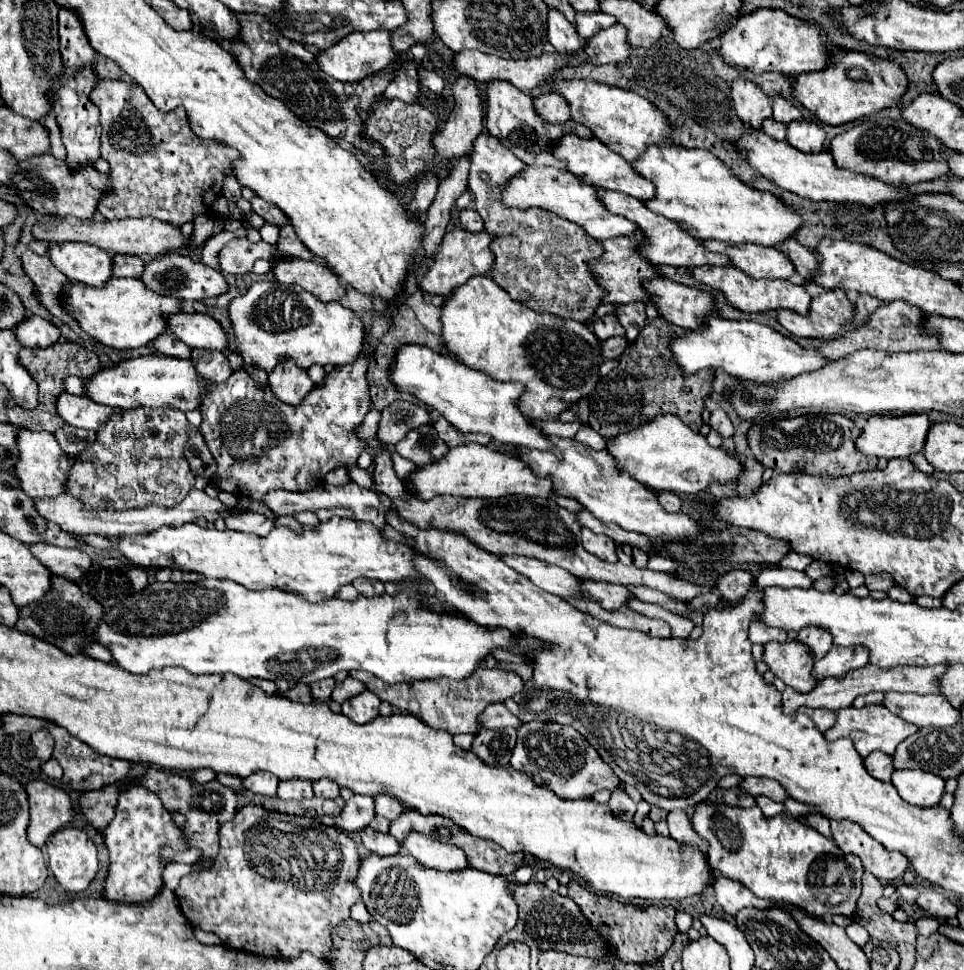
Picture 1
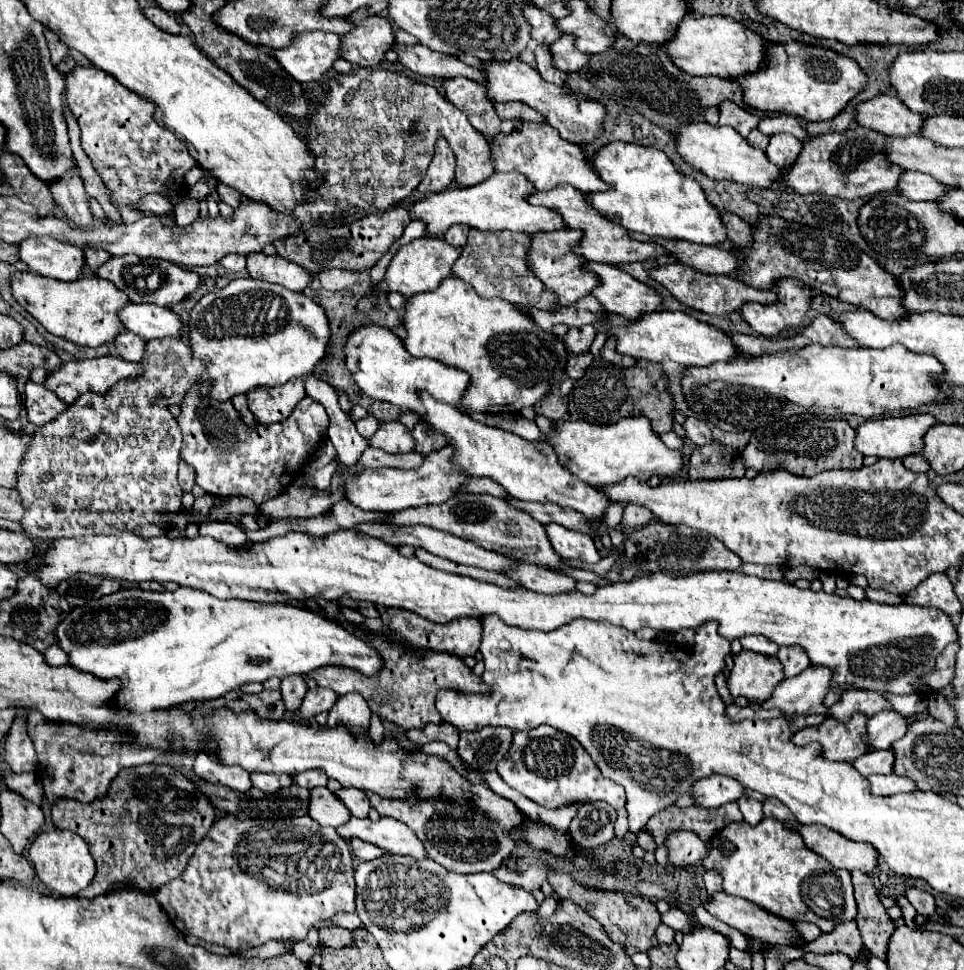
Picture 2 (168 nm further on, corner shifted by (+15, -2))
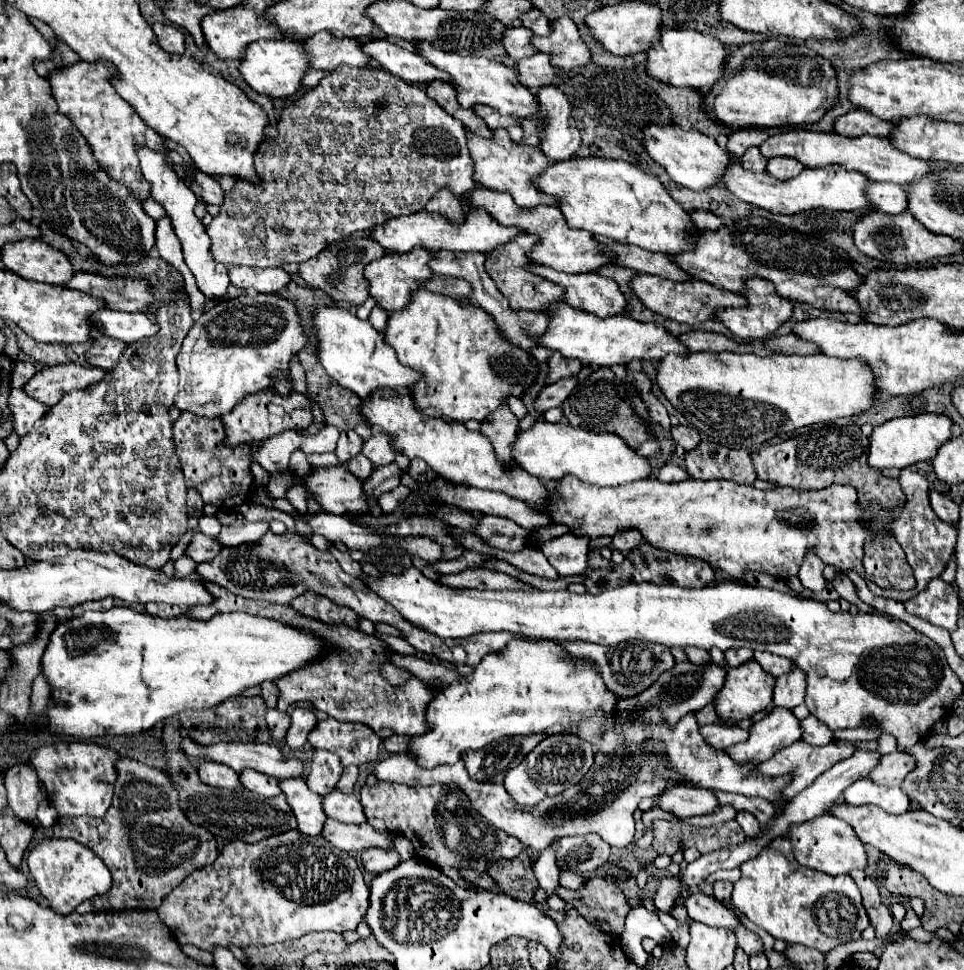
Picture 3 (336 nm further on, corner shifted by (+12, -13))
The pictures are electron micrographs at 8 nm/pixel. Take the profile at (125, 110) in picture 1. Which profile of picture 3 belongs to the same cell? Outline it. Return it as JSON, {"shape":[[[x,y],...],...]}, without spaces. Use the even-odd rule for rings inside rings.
{"shape":[[[75,63],[67,69],[53,71],[49,75],[49,83],[59,105],[59,111],[71,119],[71,123],[79,129],[79,133],[87,139],[87,145],[99,165],[113,181],[125,185],[129,195],[137,201],[145,201],[151,197],[151,183],[143,177],[139,167],[139,149],[151,149],[155,153],[169,155],[165,139],[159,133],[151,131],[139,115],[135,115],[133,107],[125,103],[115,91],[111,77],[115,77],[115,67],[111,63]]]}

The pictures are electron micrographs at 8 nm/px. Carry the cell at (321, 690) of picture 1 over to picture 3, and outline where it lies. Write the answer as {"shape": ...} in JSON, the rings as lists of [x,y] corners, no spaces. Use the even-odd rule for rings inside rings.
{"shape":[[[269,709],[267,713],[267,725],[271,727],[271,733],[277,741],[281,741],[287,733],[287,727],[289,727],[291,719],[289,719],[289,713],[287,711],[279,711],[279,709]]]}

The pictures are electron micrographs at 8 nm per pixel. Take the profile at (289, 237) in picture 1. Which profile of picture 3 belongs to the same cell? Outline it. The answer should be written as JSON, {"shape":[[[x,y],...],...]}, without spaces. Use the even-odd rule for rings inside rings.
{"shape":[[[347,237],[337,243],[327,245],[317,257],[299,263],[299,277],[305,279],[305,283],[311,289],[321,289],[327,293],[337,305],[347,307],[359,307],[369,297],[369,281],[365,279],[365,267],[387,255],[387,249],[383,249],[375,239],[371,237]]]}

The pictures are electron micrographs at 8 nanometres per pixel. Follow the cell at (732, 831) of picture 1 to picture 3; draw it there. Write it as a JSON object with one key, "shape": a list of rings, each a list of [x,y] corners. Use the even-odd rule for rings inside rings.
{"shape":[[[775,837],[755,859],[749,859],[739,869],[741,869],[741,879],[733,887],[731,903],[749,921],[769,931],[773,937],[781,937],[787,943],[799,943],[805,947],[813,947],[821,953],[829,953],[837,945],[859,939],[861,931],[869,925],[869,919],[861,905],[861,895],[859,895],[859,889],[855,887],[855,881],[849,875],[833,877],[833,875],[827,875],[827,873],[821,873],[809,867],[801,867],[793,857],[791,843],[787,837]],[[823,899],[833,899],[833,911],[827,909],[829,921],[823,923],[825,927],[833,929],[829,933],[821,931],[815,919],[815,911],[819,909],[817,903]]]}

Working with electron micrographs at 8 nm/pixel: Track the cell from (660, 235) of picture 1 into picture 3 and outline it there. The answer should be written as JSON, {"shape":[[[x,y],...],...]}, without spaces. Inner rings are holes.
{"shape":[[[481,187],[471,191],[469,199],[471,199],[471,207],[485,207],[501,225],[517,225],[527,233],[537,233],[541,241],[529,251],[529,257],[539,265],[547,265],[563,273],[591,273],[591,271],[599,271],[601,267],[613,261],[613,257],[603,251],[601,243],[589,231],[569,229],[563,211],[555,205],[537,205],[533,209],[527,209],[515,205],[511,195],[503,195],[501,191],[491,191]]]}

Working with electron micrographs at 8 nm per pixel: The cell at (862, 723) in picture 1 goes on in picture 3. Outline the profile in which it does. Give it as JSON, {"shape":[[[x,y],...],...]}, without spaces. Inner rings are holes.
{"shape":[[[803,739],[795,741],[793,745],[777,751],[769,761],[761,763],[759,765],[759,773],[765,773],[765,775],[771,775],[771,777],[777,777],[777,775],[785,775],[785,773],[793,773],[793,783],[785,789],[785,797],[791,799],[795,797],[799,791],[803,791],[805,787],[809,787],[819,775],[823,775],[823,771],[831,769],[835,763],[839,763],[841,759],[847,759],[851,753],[855,751],[855,747],[847,741],[831,741],[823,747],[811,747],[809,743],[805,743]]]}

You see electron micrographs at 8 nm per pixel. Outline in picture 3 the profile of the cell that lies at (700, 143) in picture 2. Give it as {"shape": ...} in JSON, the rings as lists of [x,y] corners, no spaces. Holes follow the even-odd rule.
{"shape":[[[649,125],[643,131],[643,135],[645,135],[643,145],[651,155],[651,159],[661,163],[675,183],[691,191],[705,191],[709,187],[719,185],[725,173],[731,169],[733,155],[727,149],[719,147],[713,137],[697,129],[685,131],[679,125]]]}

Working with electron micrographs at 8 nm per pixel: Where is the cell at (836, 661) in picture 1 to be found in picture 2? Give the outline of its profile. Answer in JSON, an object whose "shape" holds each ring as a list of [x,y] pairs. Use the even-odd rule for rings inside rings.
{"shape":[[[810,666],[796,678],[782,680],[762,708],[780,708],[786,720],[792,716],[826,714],[828,708],[822,706],[822,700],[828,694],[830,680],[832,672],[828,668]]]}

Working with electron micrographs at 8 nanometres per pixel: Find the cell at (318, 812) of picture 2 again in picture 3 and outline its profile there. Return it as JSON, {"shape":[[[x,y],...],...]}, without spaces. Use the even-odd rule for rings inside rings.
{"shape":[[[283,779],[281,791],[287,795],[291,809],[295,811],[299,831],[305,835],[321,835],[323,823],[327,821],[327,813],[323,809],[323,799],[311,793],[303,779]]]}

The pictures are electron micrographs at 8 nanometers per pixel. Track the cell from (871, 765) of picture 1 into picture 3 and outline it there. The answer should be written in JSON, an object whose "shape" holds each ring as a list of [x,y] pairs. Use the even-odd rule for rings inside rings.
{"shape":[[[893,751],[881,757],[881,763],[871,771],[869,779],[877,785],[895,787],[903,783],[909,771],[913,771],[913,765],[915,765],[915,759],[911,759],[907,753]]]}

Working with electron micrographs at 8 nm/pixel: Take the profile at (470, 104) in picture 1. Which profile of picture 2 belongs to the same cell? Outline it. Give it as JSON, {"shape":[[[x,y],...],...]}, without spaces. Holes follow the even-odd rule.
{"shape":[[[440,138],[436,142],[436,154],[432,158],[432,164],[426,172],[426,178],[418,186],[418,190],[422,194],[432,194],[432,192],[446,190],[454,180],[454,166],[456,166],[456,160],[454,160],[454,154],[452,154],[450,146],[444,138]]]}

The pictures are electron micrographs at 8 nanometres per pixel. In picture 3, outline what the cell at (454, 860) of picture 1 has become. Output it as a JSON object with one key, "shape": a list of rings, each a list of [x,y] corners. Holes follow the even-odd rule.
{"shape":[[[327,819],[323,827],[323,837],[337,849],[347,853],[359,853],[371,847],[379,849],[393,849],[393,839],[389,831],[373,829],[369,823],[363,825],[349,825],[339,823],[335,819]]]}

